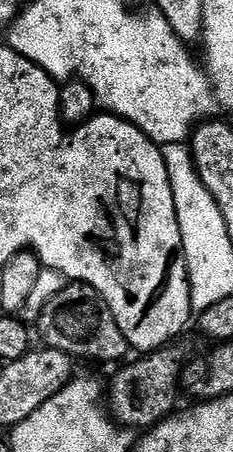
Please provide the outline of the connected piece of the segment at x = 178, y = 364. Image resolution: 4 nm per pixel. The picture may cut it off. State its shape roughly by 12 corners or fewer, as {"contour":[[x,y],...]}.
{"contour":[[152,351],[112,377],[116,423],[150,429],[176,410],[185,362]]}

